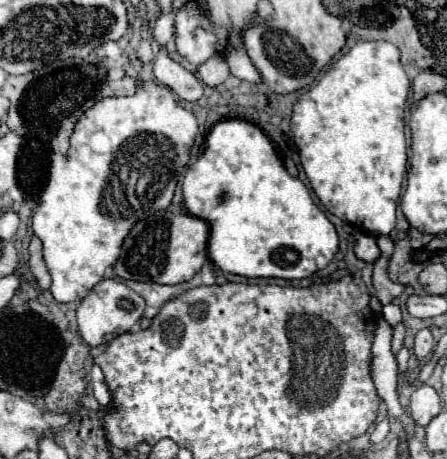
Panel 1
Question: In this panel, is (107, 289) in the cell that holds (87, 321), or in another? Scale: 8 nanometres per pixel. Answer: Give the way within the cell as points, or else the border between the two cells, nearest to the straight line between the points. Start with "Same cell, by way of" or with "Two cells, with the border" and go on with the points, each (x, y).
Same cell, by way of (107, 309)

